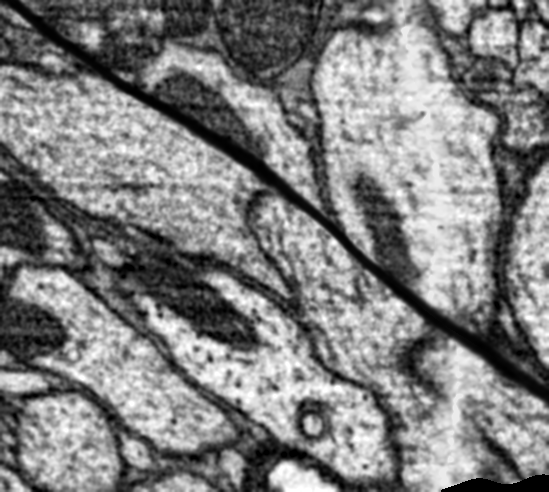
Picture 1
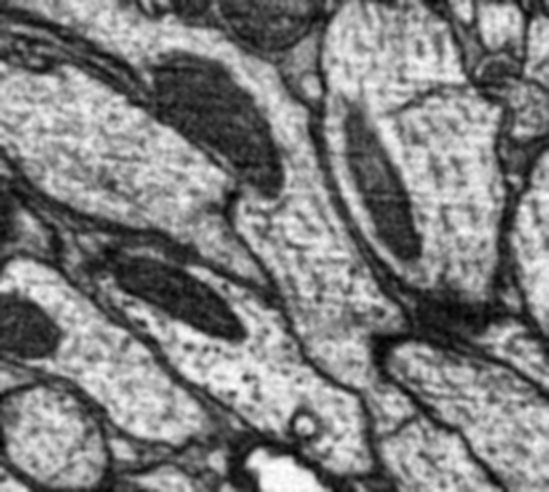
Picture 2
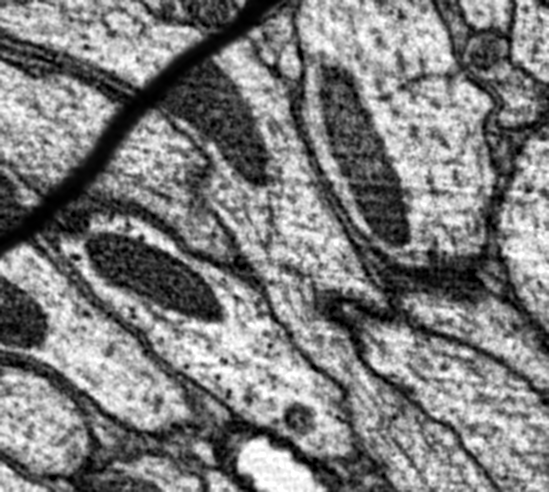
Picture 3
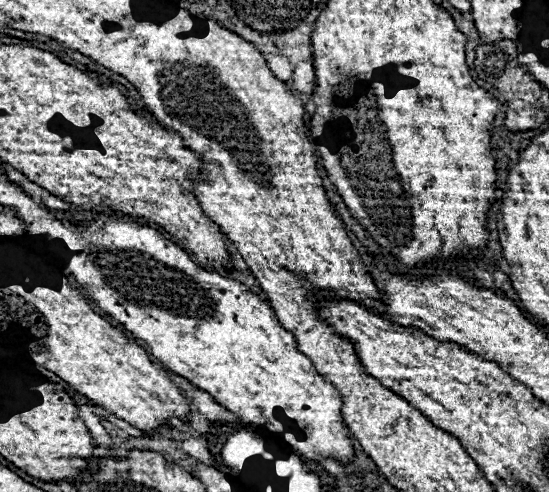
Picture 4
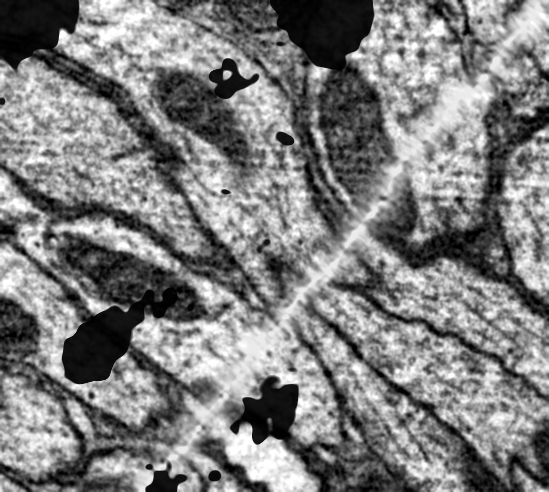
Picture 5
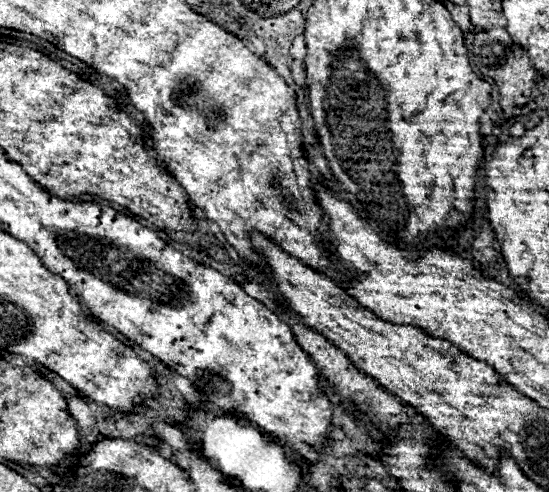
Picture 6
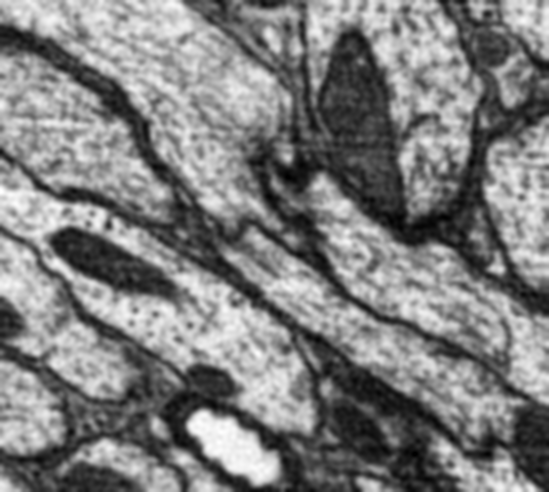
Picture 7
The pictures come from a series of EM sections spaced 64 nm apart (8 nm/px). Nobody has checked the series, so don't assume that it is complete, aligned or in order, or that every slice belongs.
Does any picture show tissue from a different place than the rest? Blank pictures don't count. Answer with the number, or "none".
none

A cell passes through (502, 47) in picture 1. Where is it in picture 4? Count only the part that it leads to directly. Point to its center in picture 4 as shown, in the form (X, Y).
(495, 7)

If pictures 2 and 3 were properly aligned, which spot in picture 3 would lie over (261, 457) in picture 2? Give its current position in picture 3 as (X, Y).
(256, 451)

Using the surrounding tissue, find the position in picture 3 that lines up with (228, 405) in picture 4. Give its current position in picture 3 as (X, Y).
(222, 399)

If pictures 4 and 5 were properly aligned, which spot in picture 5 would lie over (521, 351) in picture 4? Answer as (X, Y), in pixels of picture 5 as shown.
(526, 346)

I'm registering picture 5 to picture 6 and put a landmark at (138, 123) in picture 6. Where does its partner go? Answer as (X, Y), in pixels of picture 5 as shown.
(133, 128)

